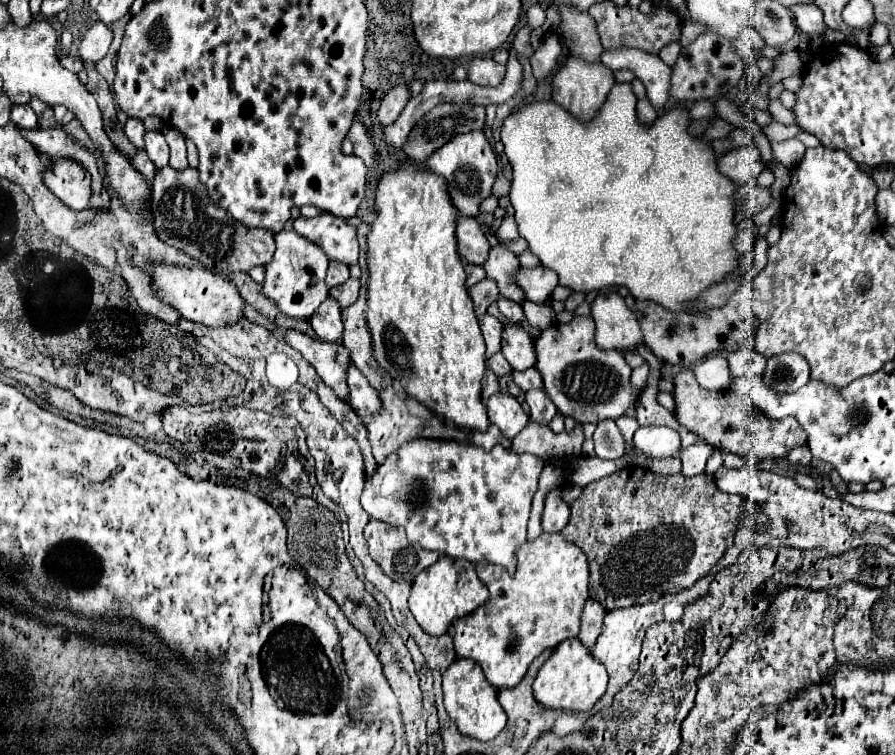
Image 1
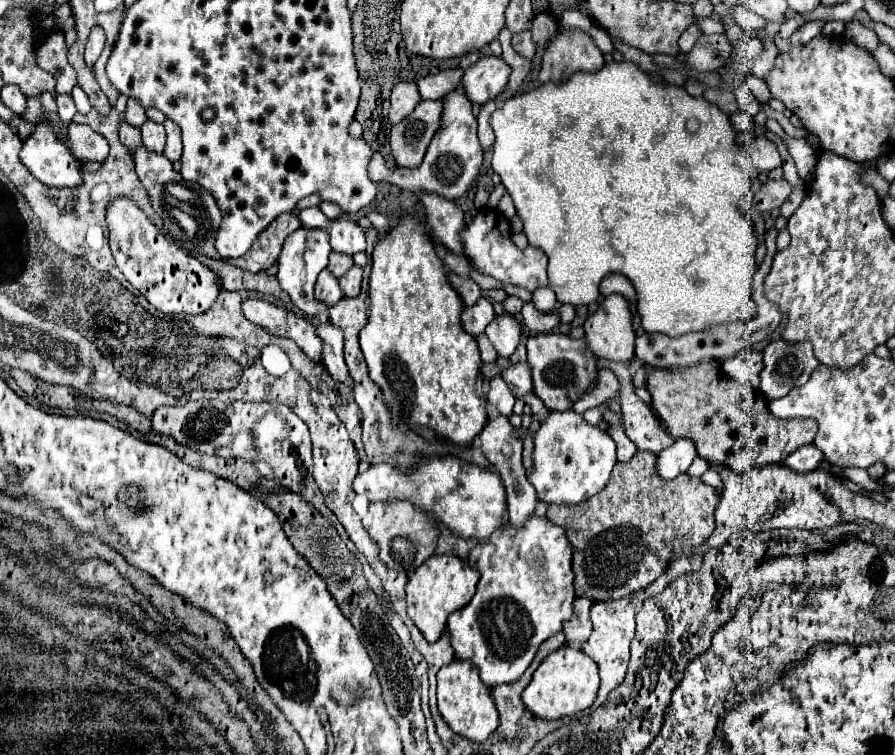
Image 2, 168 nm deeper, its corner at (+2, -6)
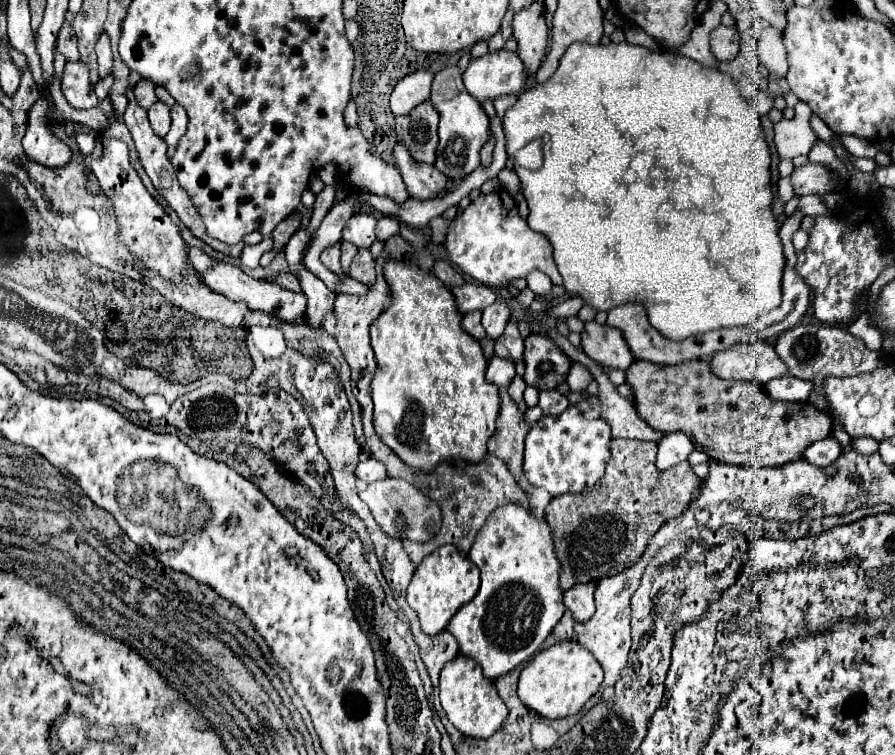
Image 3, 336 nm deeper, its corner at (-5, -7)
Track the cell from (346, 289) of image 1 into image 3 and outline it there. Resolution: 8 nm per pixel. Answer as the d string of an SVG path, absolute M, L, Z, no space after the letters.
M368 248L358 250L356 260L352 260L352 266L348 270L348 276L354 276L354 280L360 280L366 286L374 284L374 258Z

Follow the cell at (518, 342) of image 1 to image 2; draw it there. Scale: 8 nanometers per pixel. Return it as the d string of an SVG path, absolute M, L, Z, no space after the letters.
M503 313L503 315L493 317L493 321L485 327L485 335L493 343L495 351L501 357L509 359L513 355L513 351L517 349L517 343L521 339L521 327L519 327L515 317Z

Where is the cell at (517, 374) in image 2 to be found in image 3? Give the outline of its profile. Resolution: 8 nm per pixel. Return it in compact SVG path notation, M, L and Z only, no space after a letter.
M514 320L508 322L506 332L500 340L496 340L494 350L498 356L504 356L506 360L516 360L516 362L524 360L524 342L520 338L520 332L518 332Z

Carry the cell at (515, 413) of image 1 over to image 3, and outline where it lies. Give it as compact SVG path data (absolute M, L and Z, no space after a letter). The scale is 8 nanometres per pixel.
M494 356L490 362L488 362L488 374L486 374L486 380L498 388L508 388L510 382L514 380L516 376L516 368L510 360L504 360L504 358L498 358Z

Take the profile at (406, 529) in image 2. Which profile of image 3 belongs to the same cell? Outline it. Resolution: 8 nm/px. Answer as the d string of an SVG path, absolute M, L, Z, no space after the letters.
M386 478L376 484L368 484L366 488L360 490L360 498L362 498L362 502L368 504L374 520L380 524L380 528L388 536L396 536L400 540L408 538L412 542L422 544L422 542L432 540L432 536L436 536L436 532L440 530L440 524L442 524L440 506L436 502L428 500L428 496L418 492L418 488L408 484L406 480Z

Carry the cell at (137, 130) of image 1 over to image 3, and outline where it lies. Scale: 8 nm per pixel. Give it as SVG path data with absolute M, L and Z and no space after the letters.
M140 80L136 86L134 86L134 98L136 102L146 110L148 106L156 104L156 94L154 94L154 84L146 82L146 80Z

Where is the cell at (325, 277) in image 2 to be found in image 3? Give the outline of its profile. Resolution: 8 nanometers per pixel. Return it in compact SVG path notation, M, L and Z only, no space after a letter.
M340 242L328 250L322 252L322 262L328 270L332 270L336 276L344 276L342 268L340 268Z

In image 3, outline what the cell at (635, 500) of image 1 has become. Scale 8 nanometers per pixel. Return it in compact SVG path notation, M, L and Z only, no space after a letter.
M616 438L610 444L612 458L606 466L604 478L594 486L594 490L586 494L568 494L552 498L546 506L546 520L556 536L556 554L562 564L560 588L568 590L574 584L588 584L602 580L604 576L616 576L628 568L628 564L636 564L648 544L650 538L670 520L682 516L682 512L696 500L696 492L700 490L700 478L694 474L688 462L676 464L664 472L656 470L656 442L638 442Z

